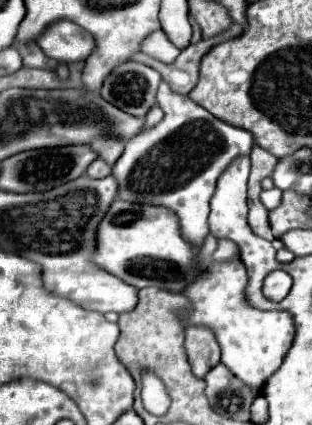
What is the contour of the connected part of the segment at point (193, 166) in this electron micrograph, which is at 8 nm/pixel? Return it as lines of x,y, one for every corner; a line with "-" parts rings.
165,81
159,85
157,105
165,113
163,121
129,139
123,155
113,165
113,175
119,181
117,197
177,211
183,237
191,245
201,247
209,235
207,217
215,183
233,159
251,153
255,139
253,133
213,117
189,97
173,93

